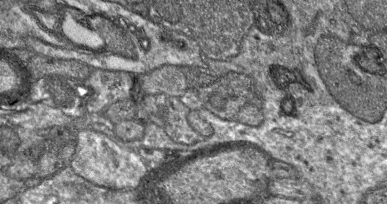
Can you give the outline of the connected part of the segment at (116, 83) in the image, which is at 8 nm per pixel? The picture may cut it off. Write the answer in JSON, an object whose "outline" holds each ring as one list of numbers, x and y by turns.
{"outline":[[92,69,86,79,91,95,86,108,91,115,102,115,111,104,133,97,137,78,127,72]]}

